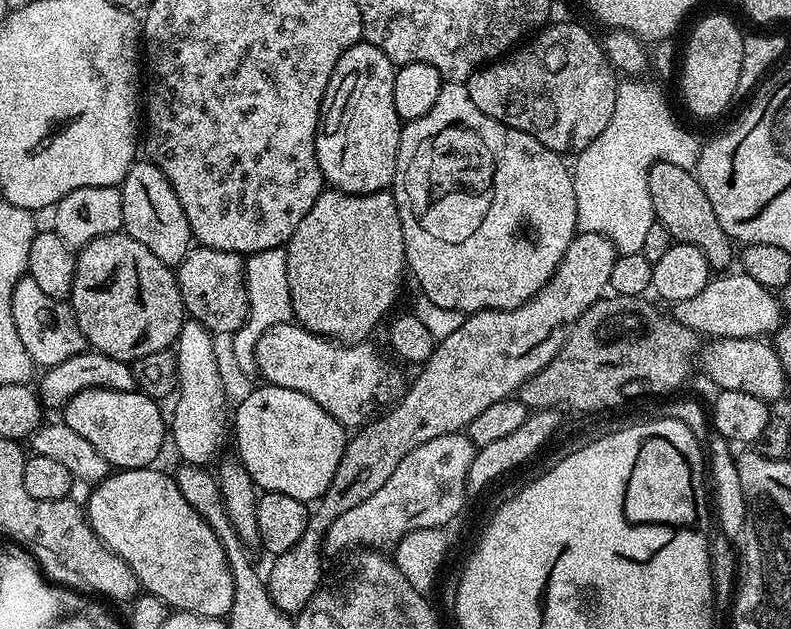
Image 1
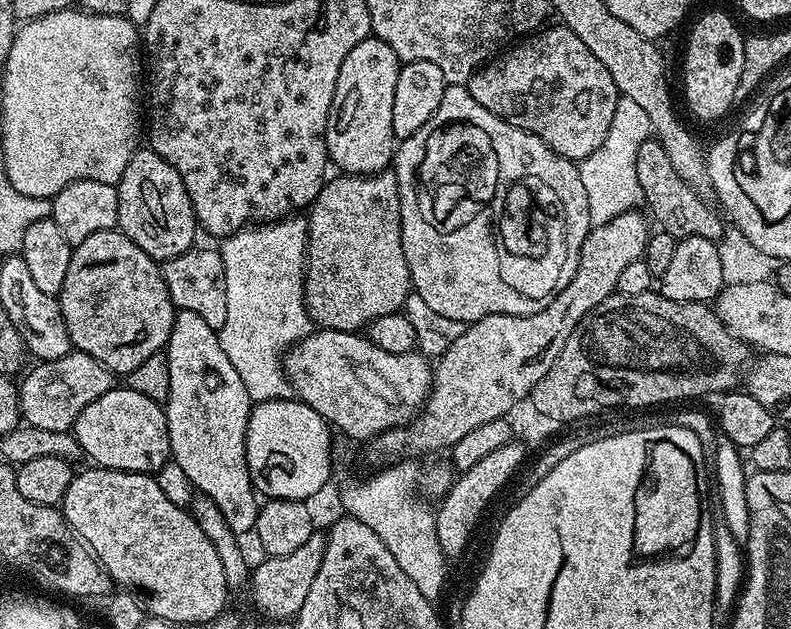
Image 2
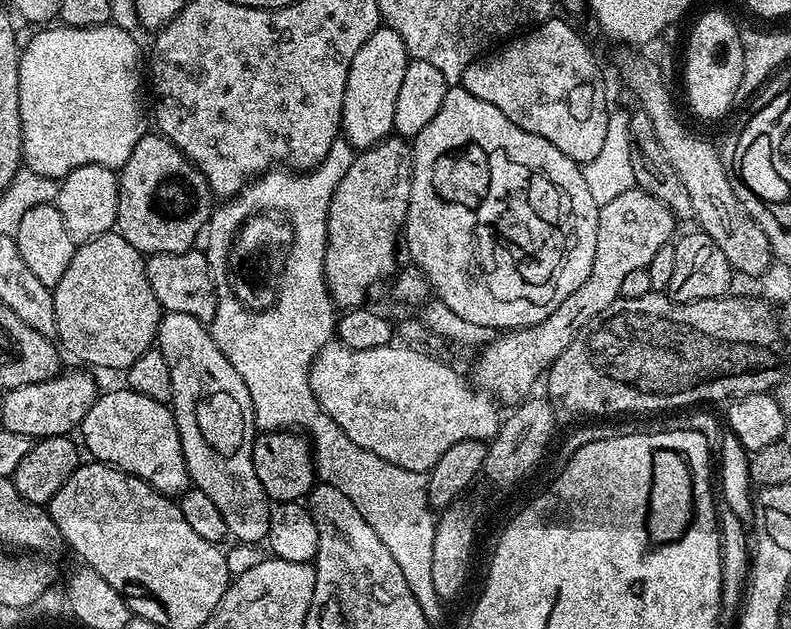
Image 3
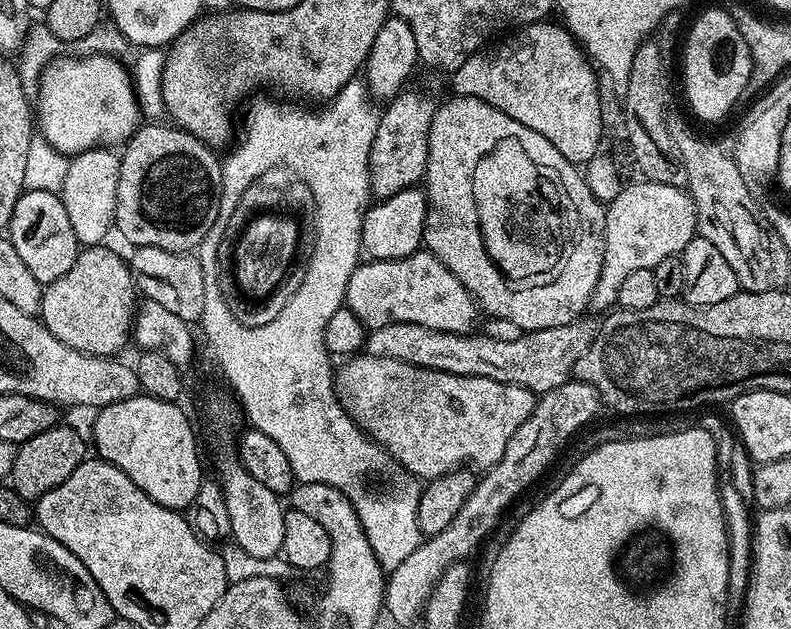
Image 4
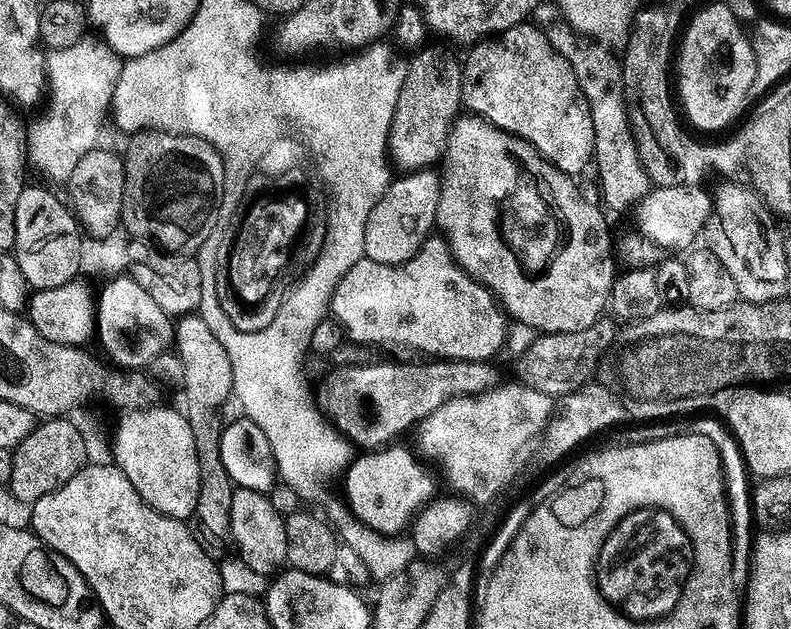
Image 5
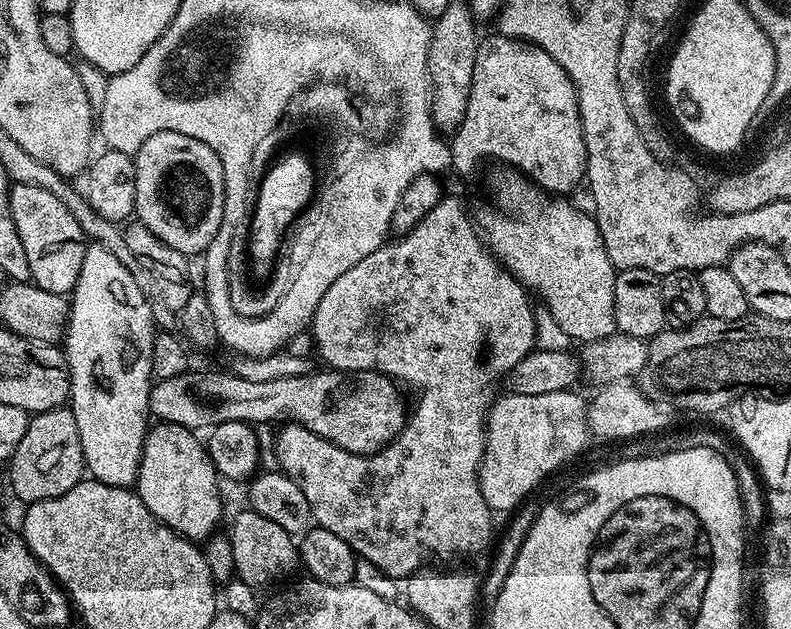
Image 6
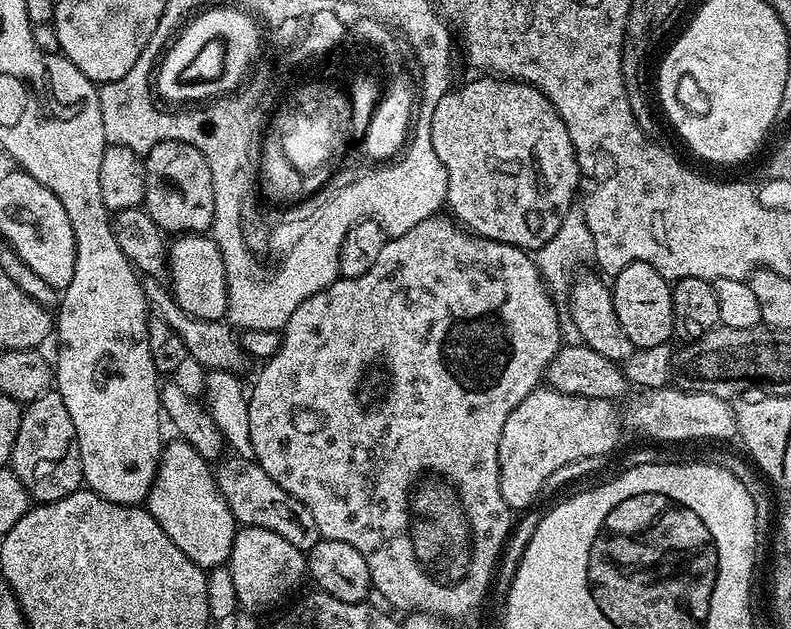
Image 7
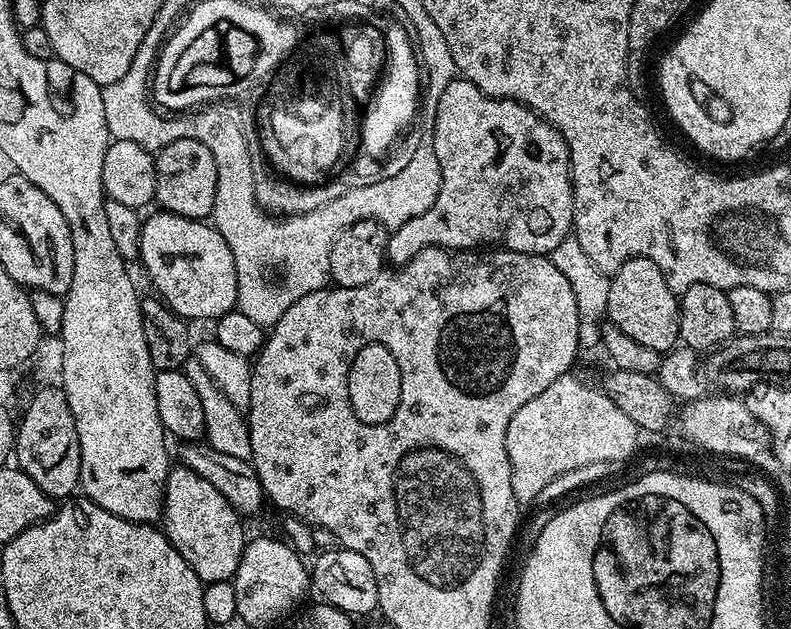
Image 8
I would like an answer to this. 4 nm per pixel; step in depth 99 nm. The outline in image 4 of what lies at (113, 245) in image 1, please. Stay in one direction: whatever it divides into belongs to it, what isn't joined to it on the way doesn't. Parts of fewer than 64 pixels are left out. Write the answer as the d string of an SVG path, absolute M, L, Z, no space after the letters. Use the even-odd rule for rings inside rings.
M88 246L74 266L44 288L38 319L66 346L91 356L116 356L130 344L138 307L138 289L131 267L108 246Z

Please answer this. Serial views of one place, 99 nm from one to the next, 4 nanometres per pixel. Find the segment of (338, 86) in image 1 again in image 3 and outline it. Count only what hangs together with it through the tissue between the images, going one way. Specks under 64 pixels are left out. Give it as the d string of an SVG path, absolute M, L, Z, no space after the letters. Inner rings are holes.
M381 26L354 54L354 62L350 62L350 74L346 78L346 94L342 98L342 118L340 126L343 139L353 149L372 148L381 140L393 135L395 107L402 78L410 61L406 42L398 38L393 28Z

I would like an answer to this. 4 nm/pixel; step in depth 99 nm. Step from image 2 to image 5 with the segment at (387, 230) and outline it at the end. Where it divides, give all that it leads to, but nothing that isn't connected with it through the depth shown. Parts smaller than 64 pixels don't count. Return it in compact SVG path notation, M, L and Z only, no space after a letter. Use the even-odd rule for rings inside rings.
M446 46L421 47L410 58L407 77L402 84L390 135L390 156L404 170L427 169L435 165L448 150L452 125L462 112L461 59Z

